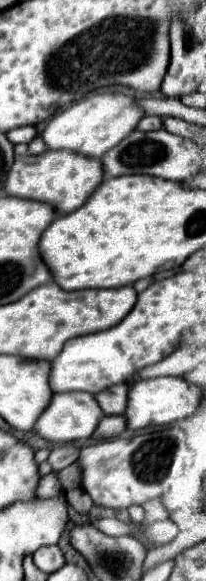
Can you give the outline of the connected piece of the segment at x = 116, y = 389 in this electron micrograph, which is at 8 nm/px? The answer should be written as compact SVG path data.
M118 384L108 390L102 390L94 398L106 416L124 414L126 400L128 400L128 384Z

